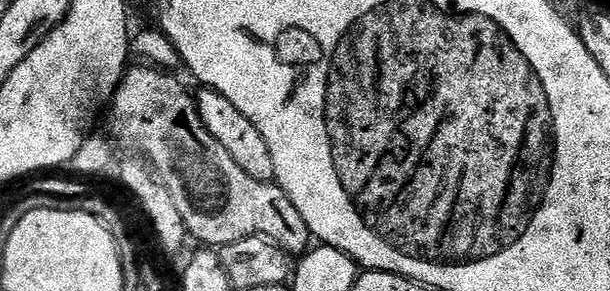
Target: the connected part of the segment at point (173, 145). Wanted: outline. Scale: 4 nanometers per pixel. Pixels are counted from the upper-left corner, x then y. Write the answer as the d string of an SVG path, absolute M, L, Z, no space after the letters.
M149 64L137 65L137 69L132 67L125 72L110 102L112 133L122 144L132 149L140 148L145 153L147 164L163 181L164 188L170 191L170 199L174 199L174 207L178 207L178 215L182 215L187 236L197 237L204 247L223 247L247 237L261 236L287 249L289 254L303 254L310 245L306 219L298 215L298 207L290 203L286 191L271 181L259 181L246 175L246 171L230 159L230 151L226 151L226 147L206 131L195 96L191 92L188 94L187 87L178 78L172 77L176 75Z

